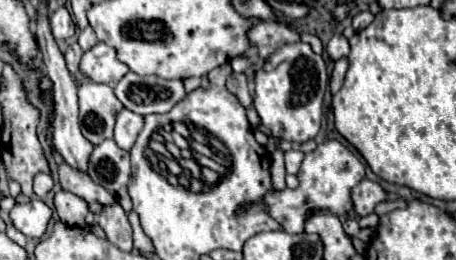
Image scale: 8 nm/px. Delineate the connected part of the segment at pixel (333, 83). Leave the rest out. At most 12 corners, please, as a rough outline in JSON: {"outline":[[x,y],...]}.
{"outline":[[338,59],[330,77],[330,93],[340,91],[348,59]]}

